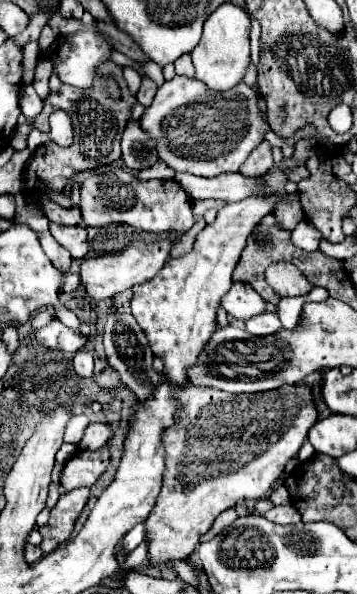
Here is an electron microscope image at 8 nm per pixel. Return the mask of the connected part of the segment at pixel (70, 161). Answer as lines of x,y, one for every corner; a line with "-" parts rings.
107,63
101,73
103,75
111,75
111,69
117,69
117,83
119,83
119,89
121,89
121,99
115,101
109,97
107,91
101,89
101,85
95,83
95,87
91,91
83,91
83,89
75,89
71,85
63,85
59,93
51,93
47,99
45,99
45,105
43,105
43,111
39,117
33,119
33,127
37,127
39,131
47,133
49,131
49,115
55,111
55,109
61,109
61,111
67,111
75,123
75,139
73,139
73,145
71,147
59,147
57,143
53,141
47,141
45,145
41,145
31,161
27,163
25,167
25,173
23,173
23,195
29,203
33,205
41,205
43,199
49,199
61,207
67,207
67,201
65,197
61,195
65,183
71,181
71,177
75,173
81,173
81,171
89,171
89,169
97,169
97,167
103,167
103,165
111,165
113,161
121,159
121,135
123,135
123,127
127,125
127,119
129,119
129,113
133,109
133,105
137,103
137,99
129,93
127,89
127,83
123,79
123,71
119,69
119,65
115,63

